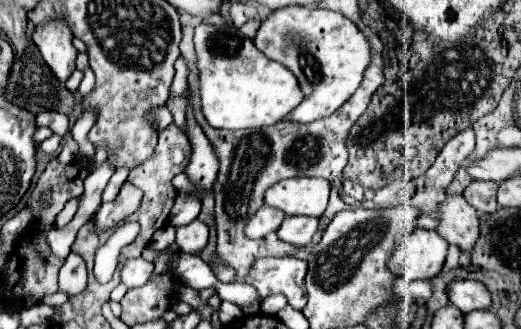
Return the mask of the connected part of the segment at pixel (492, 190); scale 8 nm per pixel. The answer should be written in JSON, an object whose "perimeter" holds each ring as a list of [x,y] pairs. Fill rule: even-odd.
{"perimeter":[[[472,181],[464,191],[464,199],[472,207],[476,207],[480,213],[496,213],[498,211],[498,203],[496,203],[498,187],[500,183],[496,181]]]}

